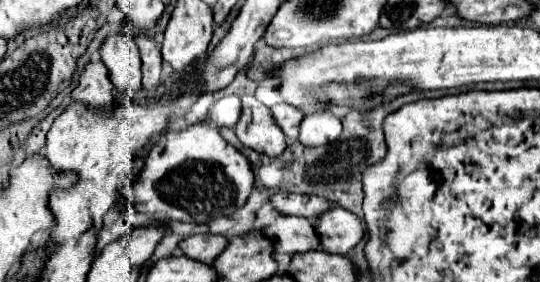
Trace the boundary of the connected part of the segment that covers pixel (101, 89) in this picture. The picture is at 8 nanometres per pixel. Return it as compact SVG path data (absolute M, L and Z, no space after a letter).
M96 59L90 61L80 79L78 79L78 87L72 91L72 101L92 101L92 105L112 105L114 95L112 95L112 81L108 77L108 69L106 65Z

